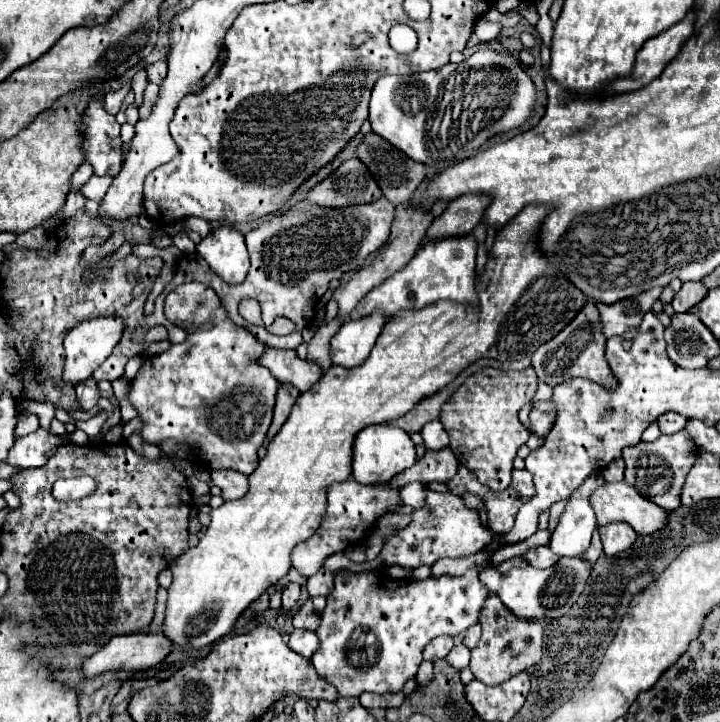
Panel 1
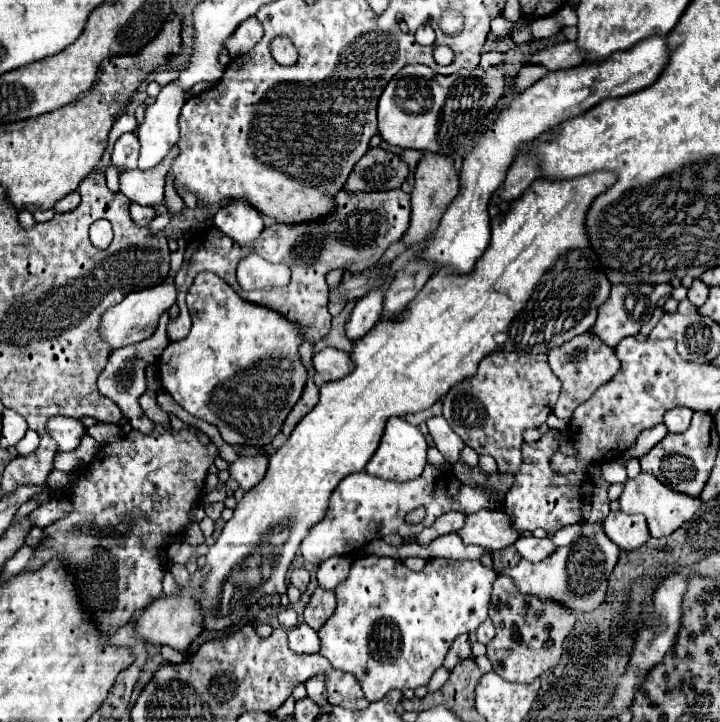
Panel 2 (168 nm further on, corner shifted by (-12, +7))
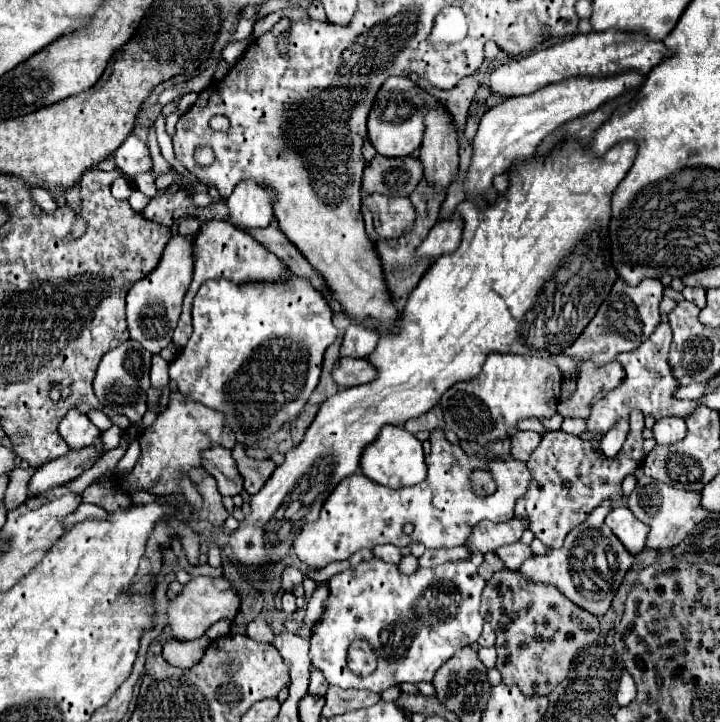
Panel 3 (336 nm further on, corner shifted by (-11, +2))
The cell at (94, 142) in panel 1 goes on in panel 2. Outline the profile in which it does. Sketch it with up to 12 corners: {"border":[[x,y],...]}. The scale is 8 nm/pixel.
{"border":[[134,132],[122,134],[112,164],[136,168],[140,144]]}

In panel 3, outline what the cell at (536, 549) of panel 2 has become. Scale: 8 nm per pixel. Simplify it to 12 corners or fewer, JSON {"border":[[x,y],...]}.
{"border":[[521,541],[499,547],[495,555],[509,569],[519,569],[531,557]]}

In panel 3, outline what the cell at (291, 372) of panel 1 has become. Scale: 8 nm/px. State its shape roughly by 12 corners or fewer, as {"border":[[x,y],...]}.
{"border":[[341,359],[333,377],[341,387],[371,383],[367,359]]}

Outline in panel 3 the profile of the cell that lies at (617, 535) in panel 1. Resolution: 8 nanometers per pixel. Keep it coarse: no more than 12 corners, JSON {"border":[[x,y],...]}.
{"border":[[625,505],[613,507],[605,525],[631,555],[643,551],[649,527]]}

